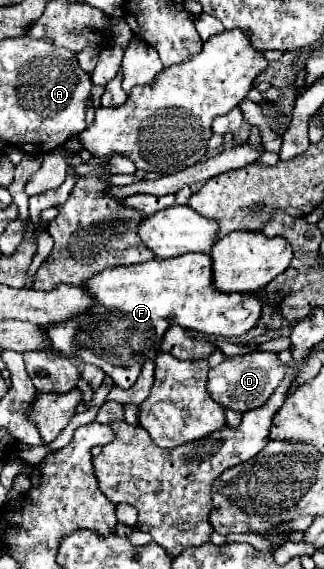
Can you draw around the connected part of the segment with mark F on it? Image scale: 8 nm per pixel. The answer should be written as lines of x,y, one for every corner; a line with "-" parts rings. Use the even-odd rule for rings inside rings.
181,254
177,258
107,268
85,280
85,290
93,298
87,312
61,324
45,326
49,352
67,358
77,356
99,366
121,388
131,388
145,360
153,360
169,326
177,324
203,336
237,338
249,332
261,318
261,300
249,294
223,294
213,288
209,254

